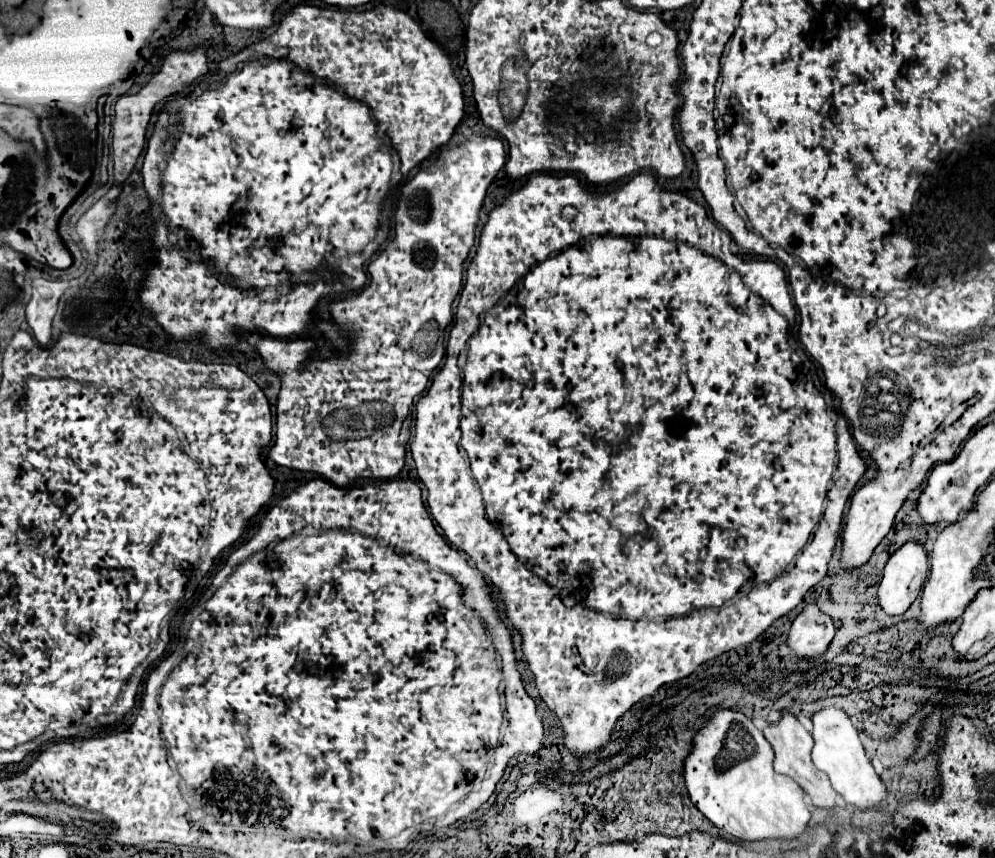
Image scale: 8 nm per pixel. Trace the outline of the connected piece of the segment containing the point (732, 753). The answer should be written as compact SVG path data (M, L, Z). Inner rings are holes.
M716 709L714 715L692 737L690 753L684 759L684 783L692 803L716 827L734 835L736 839L794 839L804 833L810 823L810 807L804 803L804 793L796 781L780 775L772 767L772 747L762 731L740 711Z

